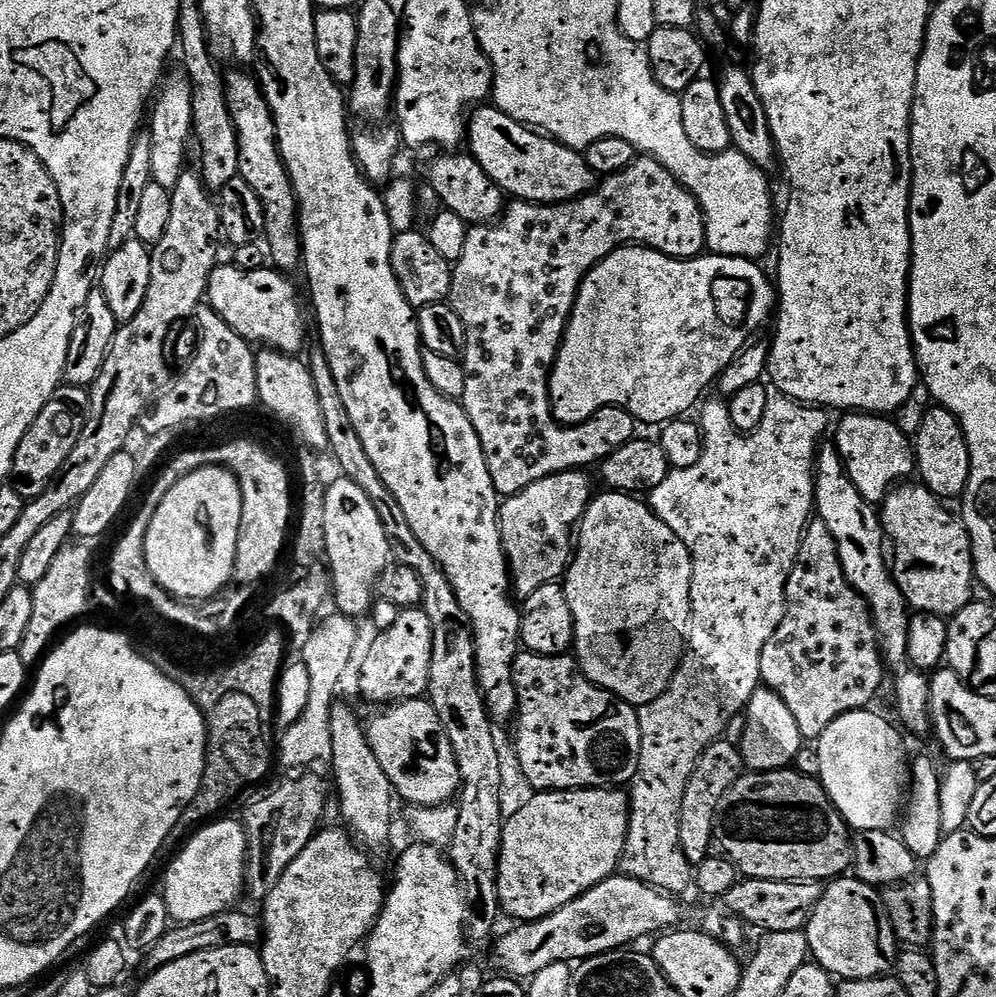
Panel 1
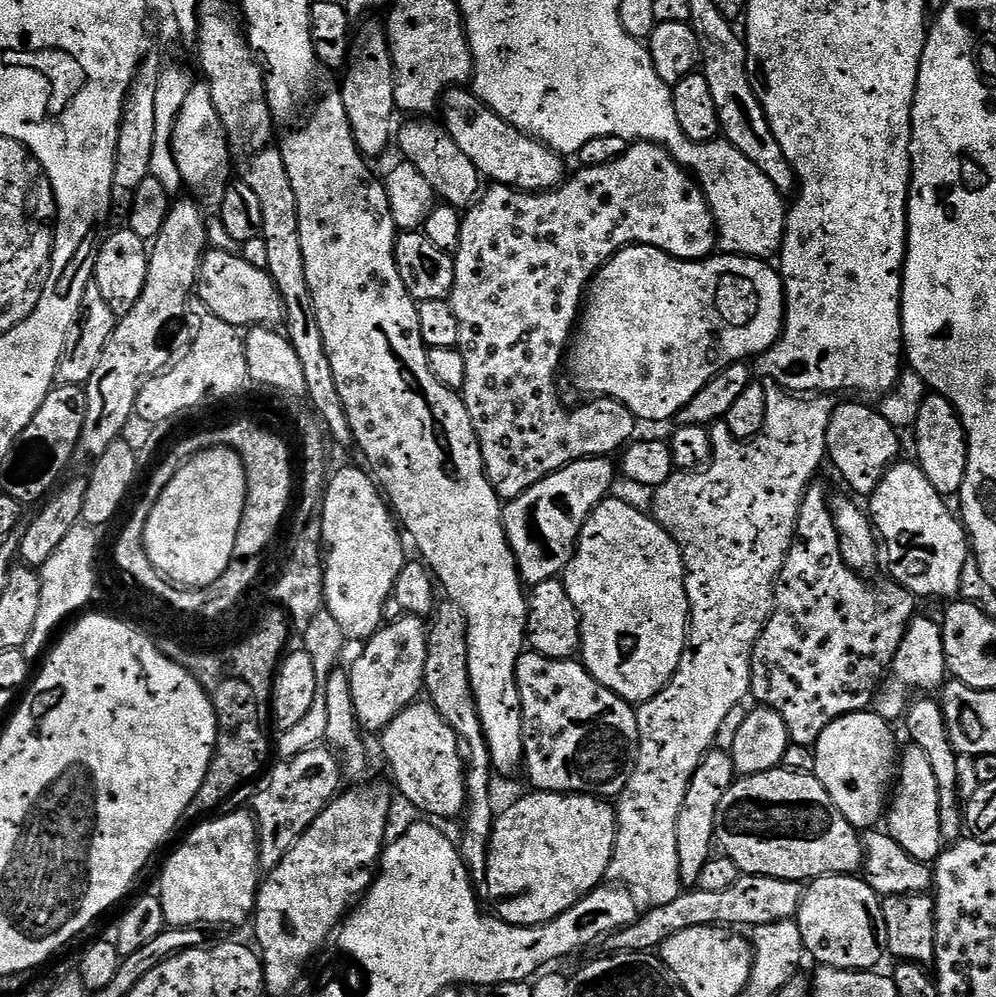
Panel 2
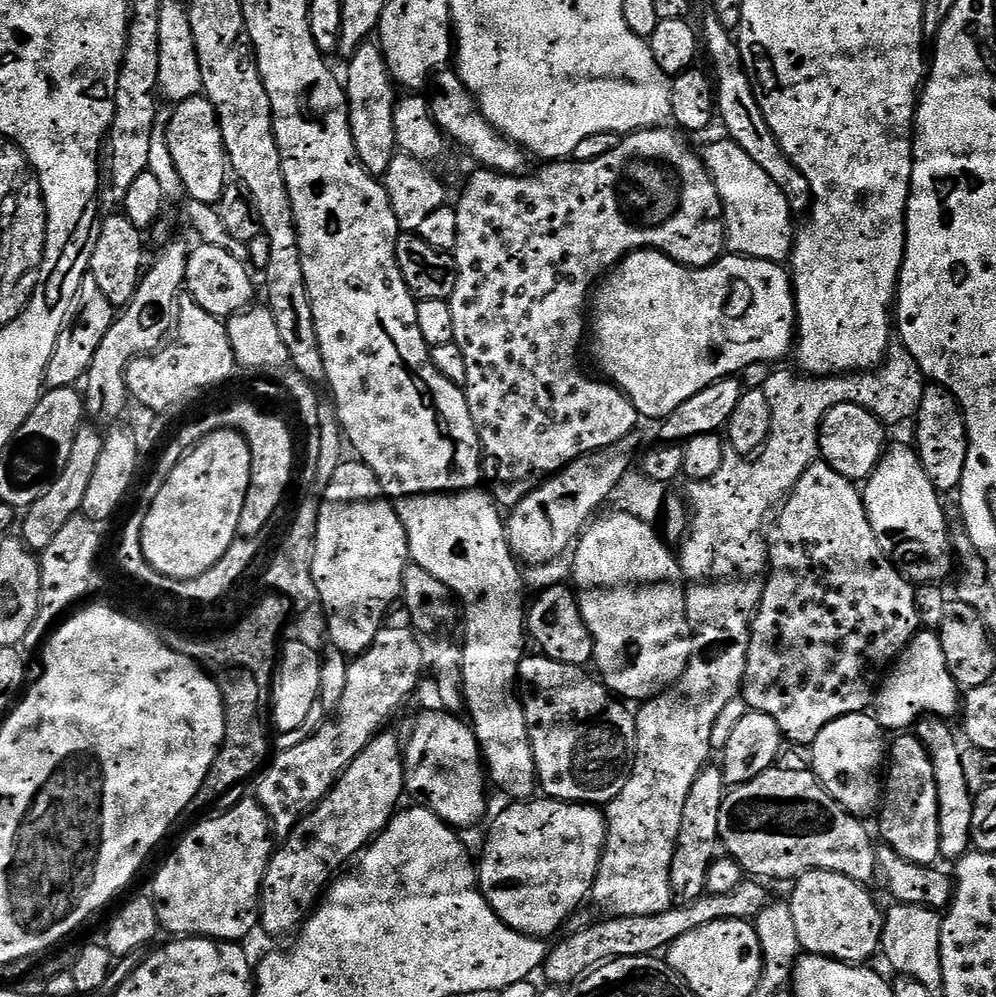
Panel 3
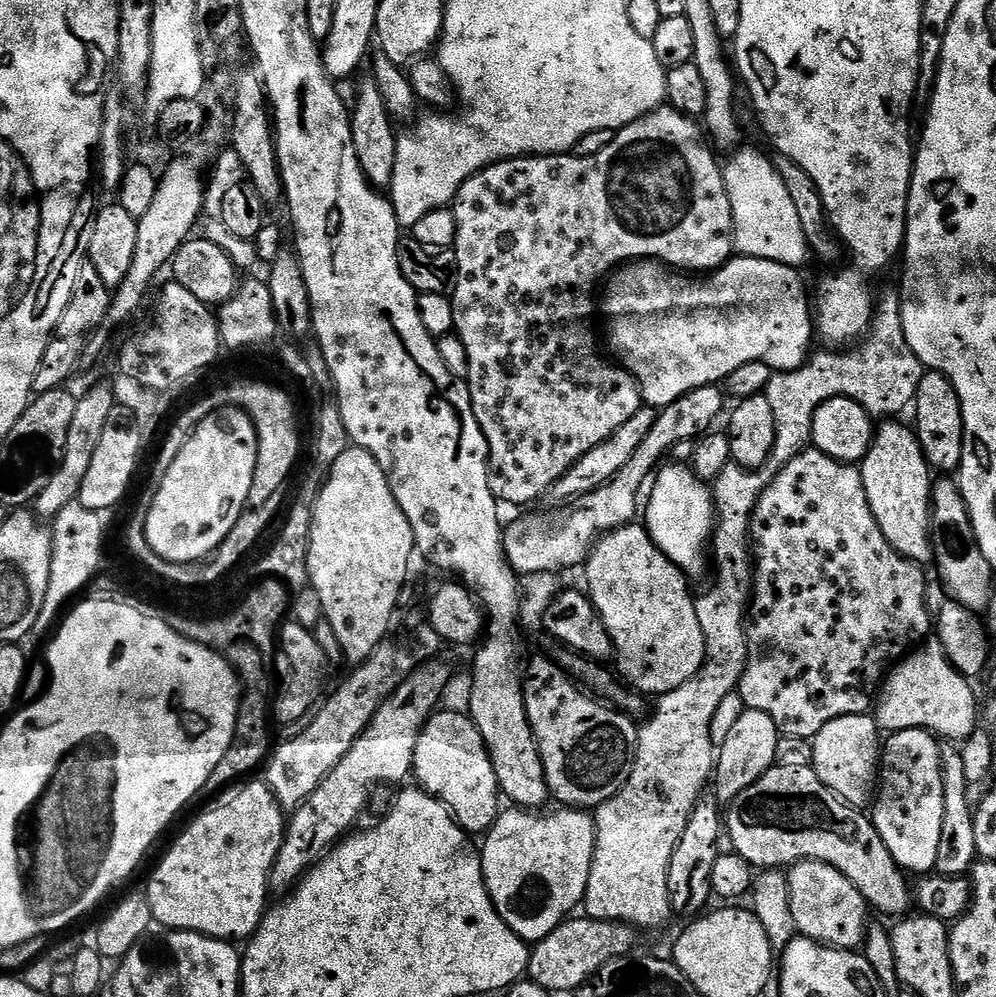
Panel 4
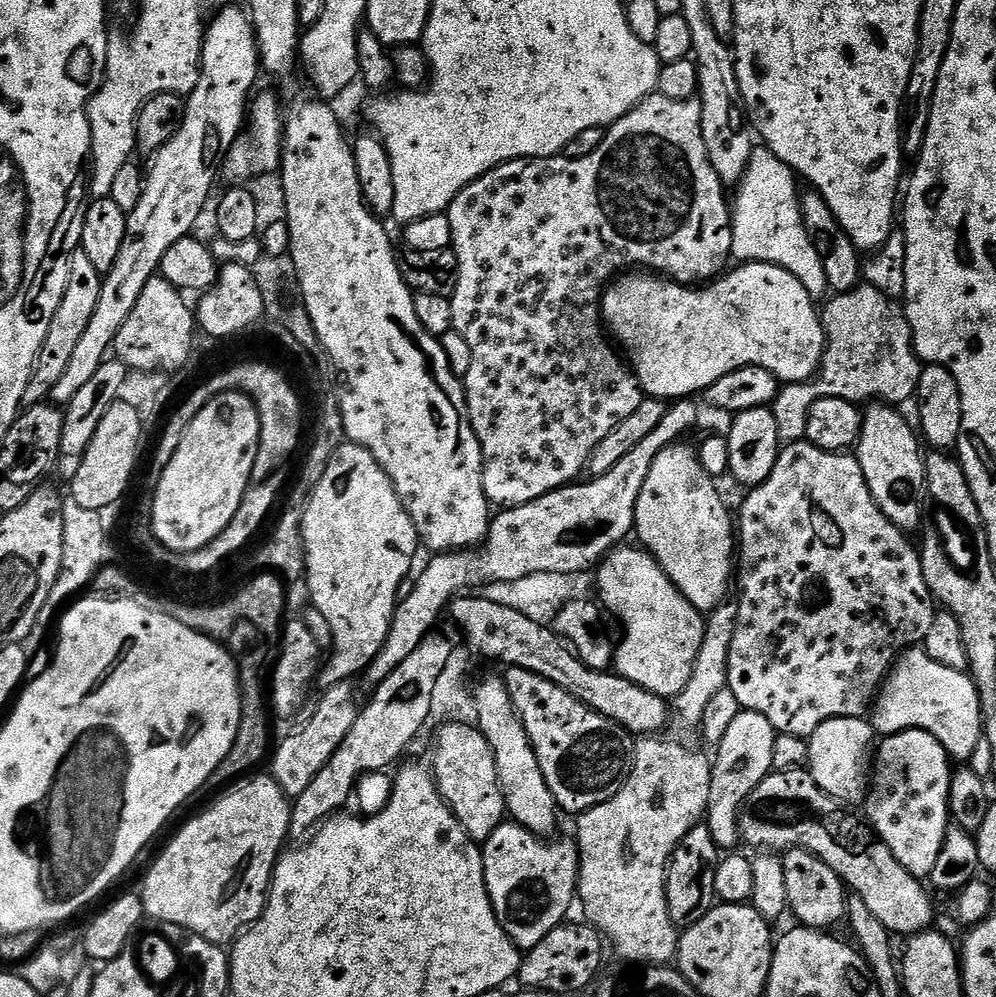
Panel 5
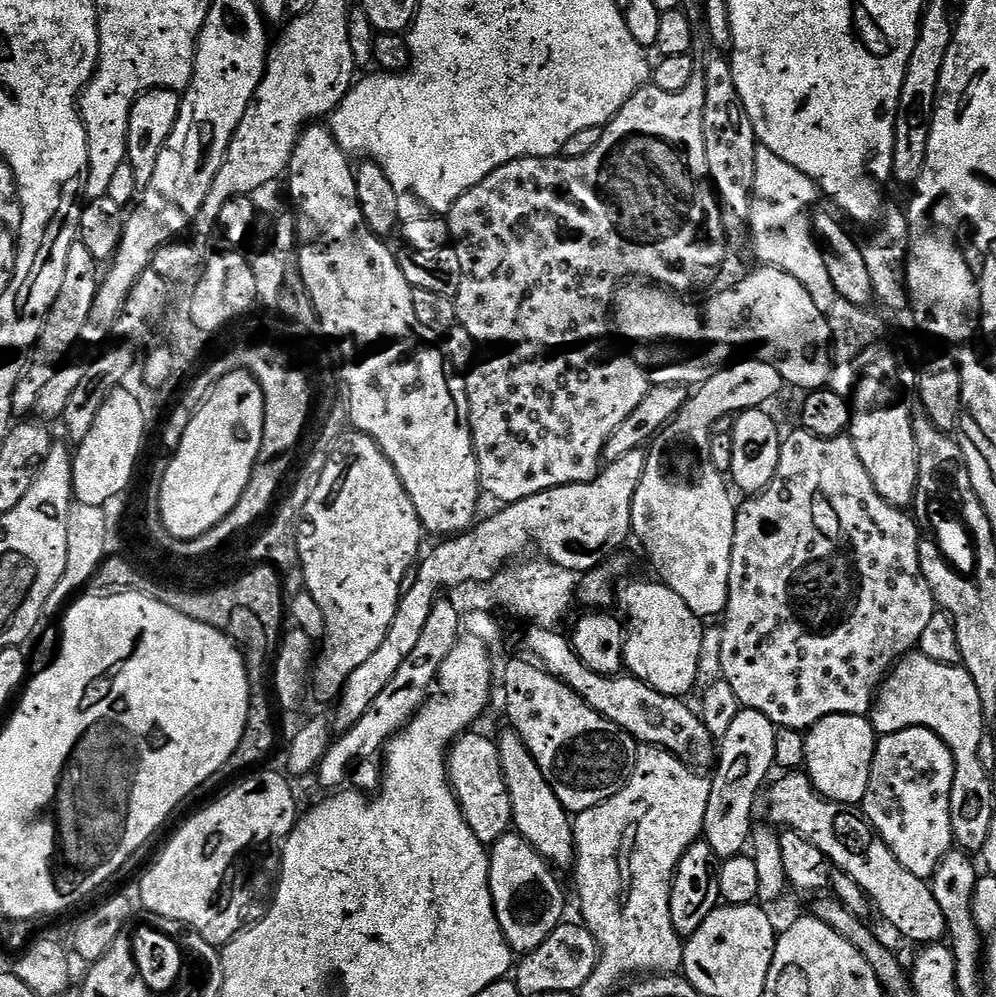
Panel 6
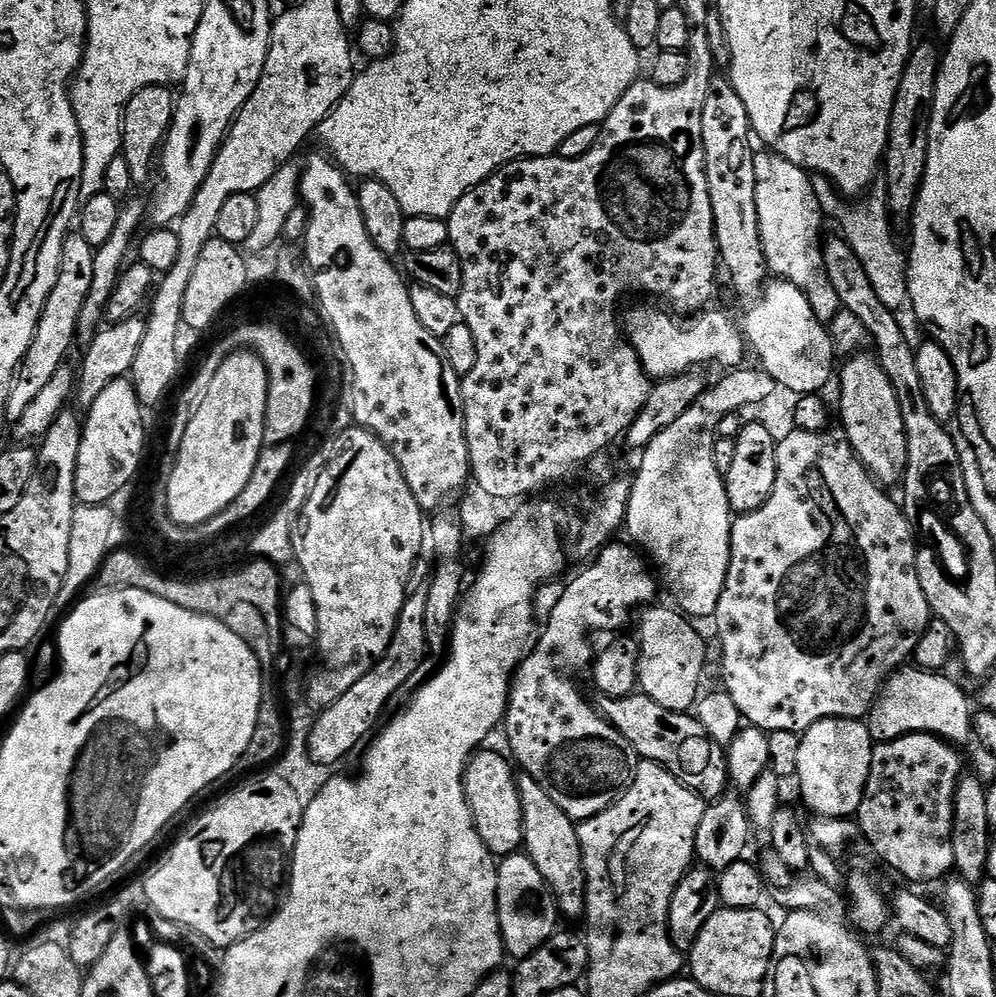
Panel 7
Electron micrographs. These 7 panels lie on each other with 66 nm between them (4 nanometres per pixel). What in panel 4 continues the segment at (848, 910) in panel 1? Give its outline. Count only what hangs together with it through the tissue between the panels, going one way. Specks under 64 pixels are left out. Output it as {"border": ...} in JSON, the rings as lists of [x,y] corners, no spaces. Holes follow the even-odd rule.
{"border":[[[801,860],[787,869],[788,889],[790,890],[790,914],[794,914],[797,933],[805,940],[812,940],[815,944],[822,944],[826,948],[839,948],[841,950],[856,950],[863,945],[865,936],[870,927],[868,912],[870,905],[864,901],[862,894],[836,868],[820,864],[816,860]]]}

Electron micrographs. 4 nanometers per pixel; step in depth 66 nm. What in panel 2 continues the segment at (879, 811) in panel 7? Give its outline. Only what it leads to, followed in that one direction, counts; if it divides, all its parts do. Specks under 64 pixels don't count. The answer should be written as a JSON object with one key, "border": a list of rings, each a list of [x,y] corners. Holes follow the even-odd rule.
{"border":[[[915,746],[903,749],[898,760],[898,779],[894,784],[894,795],[886,812],[886,831],[889,836],[914,858],[925,862],[935,862],[942,851],[940,838],[940,791],[938,778],[930,767],[930,758]]]}

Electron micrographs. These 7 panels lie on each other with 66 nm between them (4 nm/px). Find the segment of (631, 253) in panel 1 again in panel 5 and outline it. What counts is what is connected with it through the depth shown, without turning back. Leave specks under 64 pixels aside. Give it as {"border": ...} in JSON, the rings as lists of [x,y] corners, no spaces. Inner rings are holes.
{"border":[[[744,262],[736,267],[740,267],[740,268],[734,269],[735,267],[733,267],[731,271],[729,271],[727,274],[721,275],[719,278],[711,282],[705,283],[703,286],[685,286],[685,285],[676,283],[676,281],[674,280],[667,279],[663,275],[660,275],[660,274],[640,274],[644,276],[628,276],[632,274],[624,274],[624,275],[621,275],[619,278],[613,279],[611,283],[609,283],[607,287],[605,287],[604,295],[602,297],[603,323],[606,325],[607,331],[611,333],[611,335],[612,335],[612,332],[614,335],[616,335],[617,341],[615,340],[615,343],[619,345],[621,349],[623,349],[622,347],[624,347],[625,350],[628,351],[629,357],[627,356],[627,359],[630,361],[630,367],[636,379],[640,381],[641,389],[643,389],[643,391],[647,393],[649,397],[655,398],[657,400],[663,400],[665,402],[675,402],[675,401],[682,400],[685,398],[692,398],[697,395],[695,392],[698,392],[698,394],[703,393],[705,389],[708,389],[709,387],[711,387],[712,384],[718,382],[720,378],[725,378],[726,374],[730,374],[732,371],[736,371],[742,367],[761,367],[762,370],[768,371],[772,376],[776,378],[777,381],[783,382],[784,384],[805,383],[813,379],[816,373],[820,371],[820,364],[821,362],[824,361],[824,346],[826,343],[826,333],[824,331],[824,325],[822,323],[821,313],[818,311],[818,308],[815,308],[815,306],[812,305],[812,304],[815,304],[814,297],[811,296],[810,293],[808,293],[808,291],[806,290],[806,286],[802,286],[802,282],[798,282],[798,278],[794,278],[794,274],[790,274],[789,272],[786,271],[786,269],[779,268],[778,266],[774,266],[773,264],[758,264],[755,262]]]}

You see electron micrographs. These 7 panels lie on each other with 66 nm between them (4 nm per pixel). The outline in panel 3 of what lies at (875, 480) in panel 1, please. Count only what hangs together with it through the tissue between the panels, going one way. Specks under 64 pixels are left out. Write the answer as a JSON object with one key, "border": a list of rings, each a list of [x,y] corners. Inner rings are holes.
{"border":[[[839,404],[824,416],[820,427],[820,456],[838,474],[853,482],[867,481],[884,456],[886,425],[861,404]]]}

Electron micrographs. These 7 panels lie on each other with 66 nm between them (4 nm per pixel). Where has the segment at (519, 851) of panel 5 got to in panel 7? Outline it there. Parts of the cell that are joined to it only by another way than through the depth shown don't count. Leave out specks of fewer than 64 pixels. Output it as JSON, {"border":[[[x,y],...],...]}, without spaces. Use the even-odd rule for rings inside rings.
{"border":[[[509,854],[499,861],[496,869],[496,913],[504,951],[509,957],[528,956],[557,931],[556,899],[542,874],[538,874],[538,866],[534,866],[527,854]]]}

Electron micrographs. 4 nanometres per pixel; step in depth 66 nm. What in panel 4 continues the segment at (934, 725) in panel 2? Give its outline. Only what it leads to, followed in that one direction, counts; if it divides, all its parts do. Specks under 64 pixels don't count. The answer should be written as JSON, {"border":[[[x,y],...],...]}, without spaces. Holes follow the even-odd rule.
{"border":[[[944,746],[940,750],[942,762],[942,835],[938,841],[938,862],[934,872],[937,876],[964,878],[971,873],[978,863],[978,842],[974,839],[974,804],[968,801],[969,765],[961,756],[961,749],[956,746]]]}

